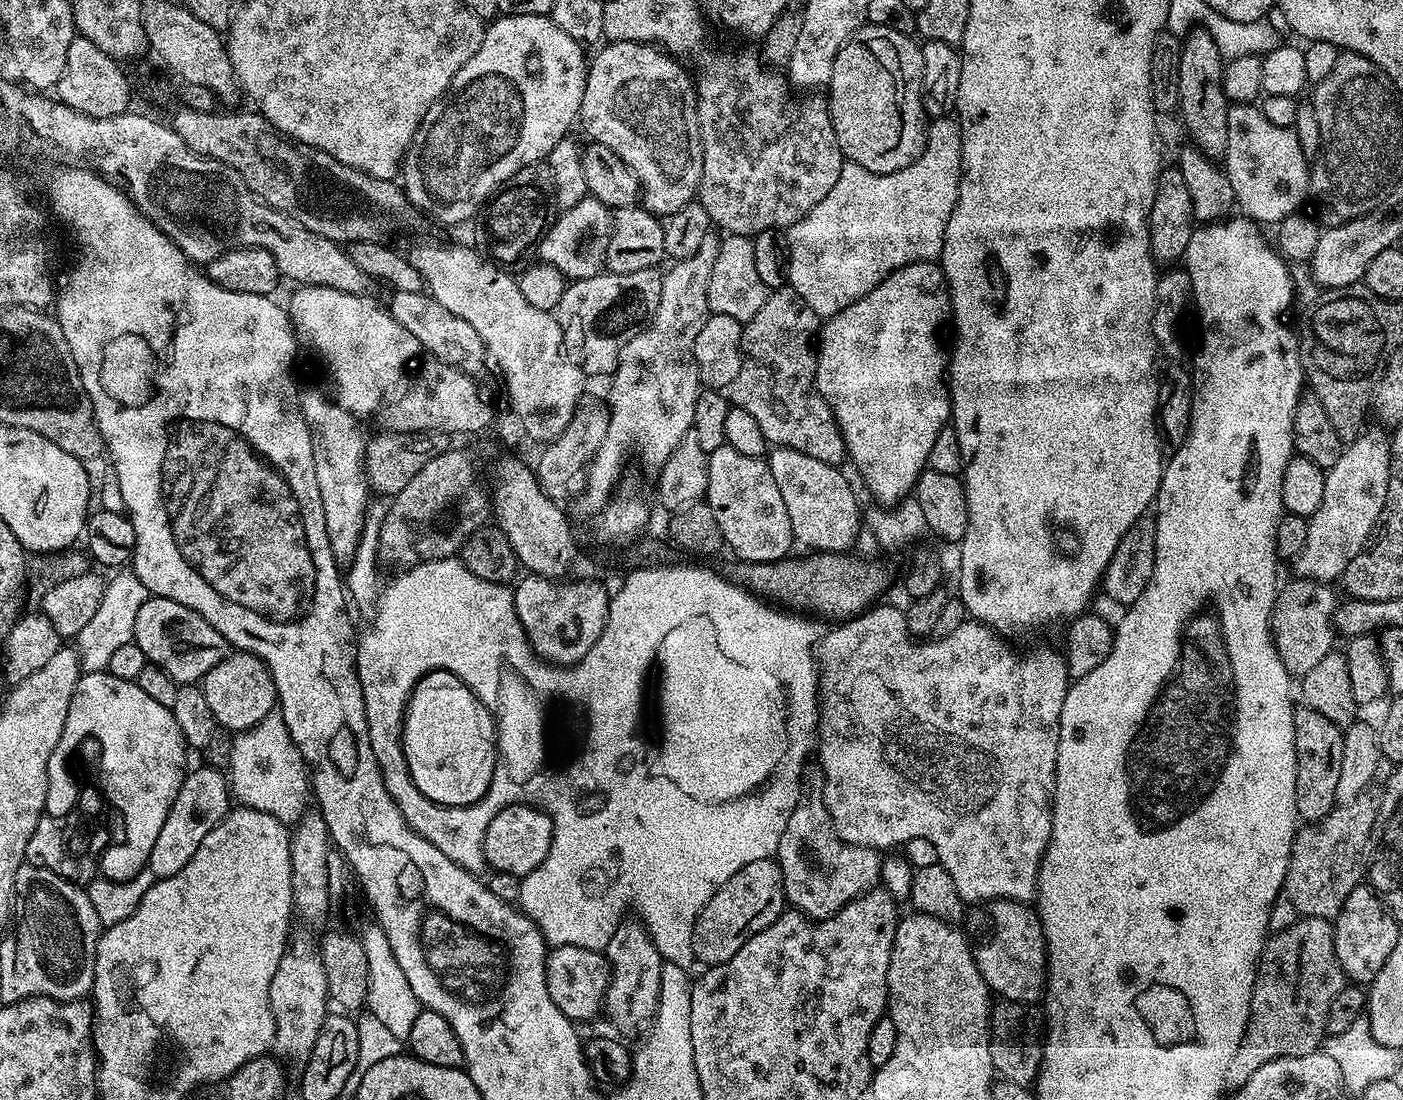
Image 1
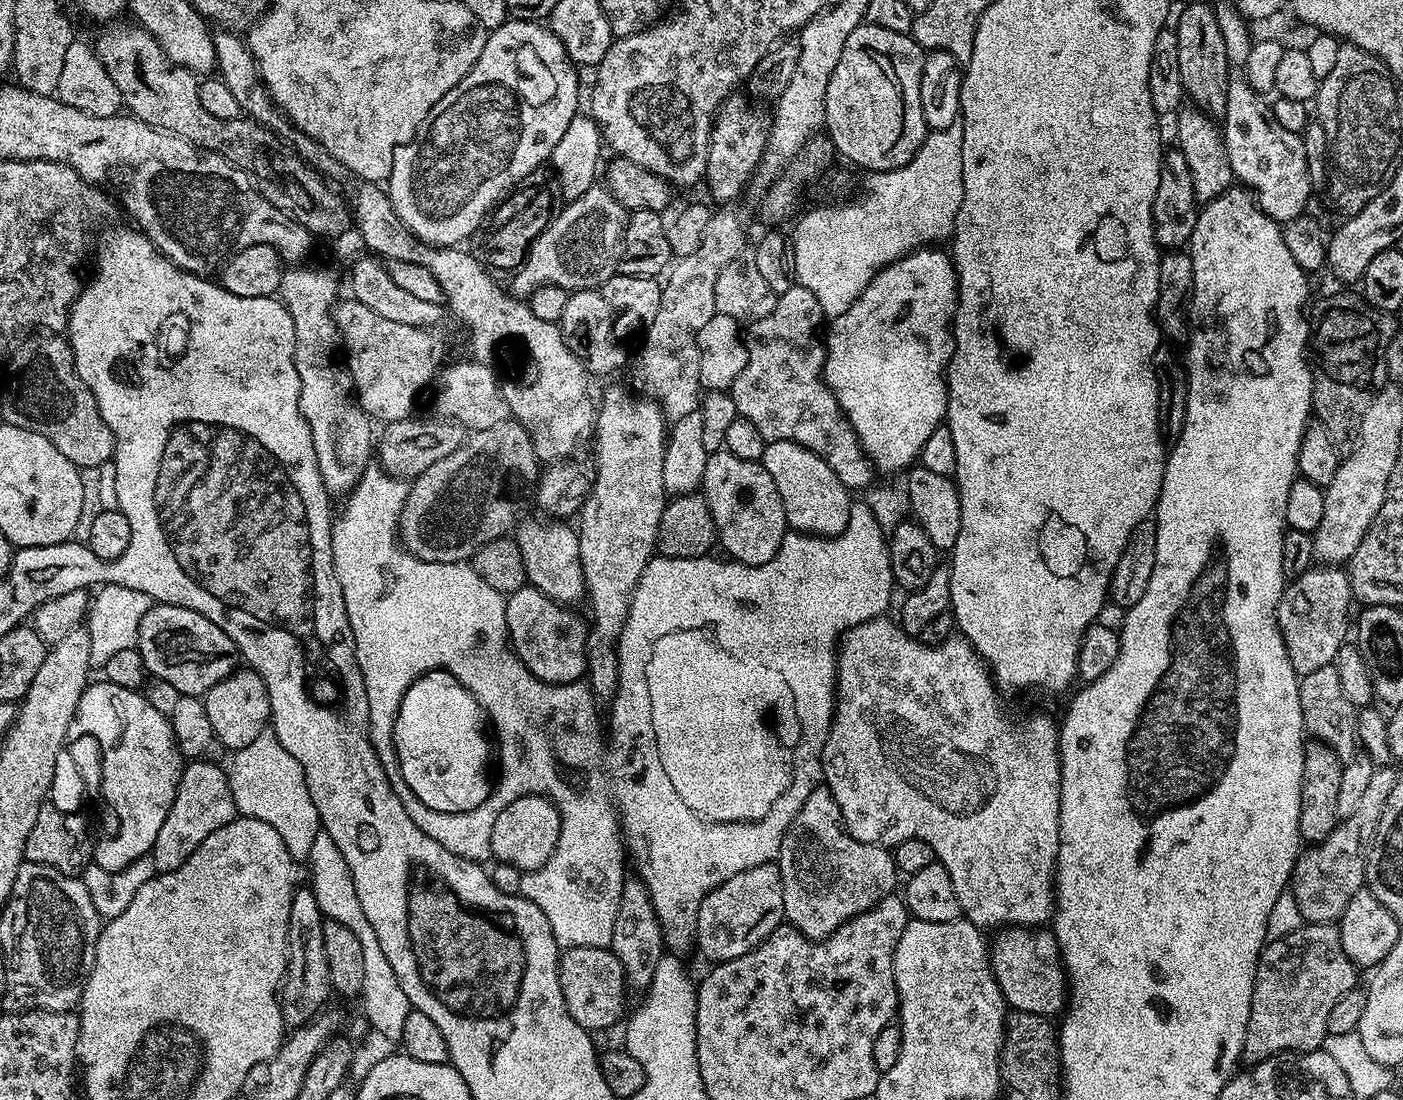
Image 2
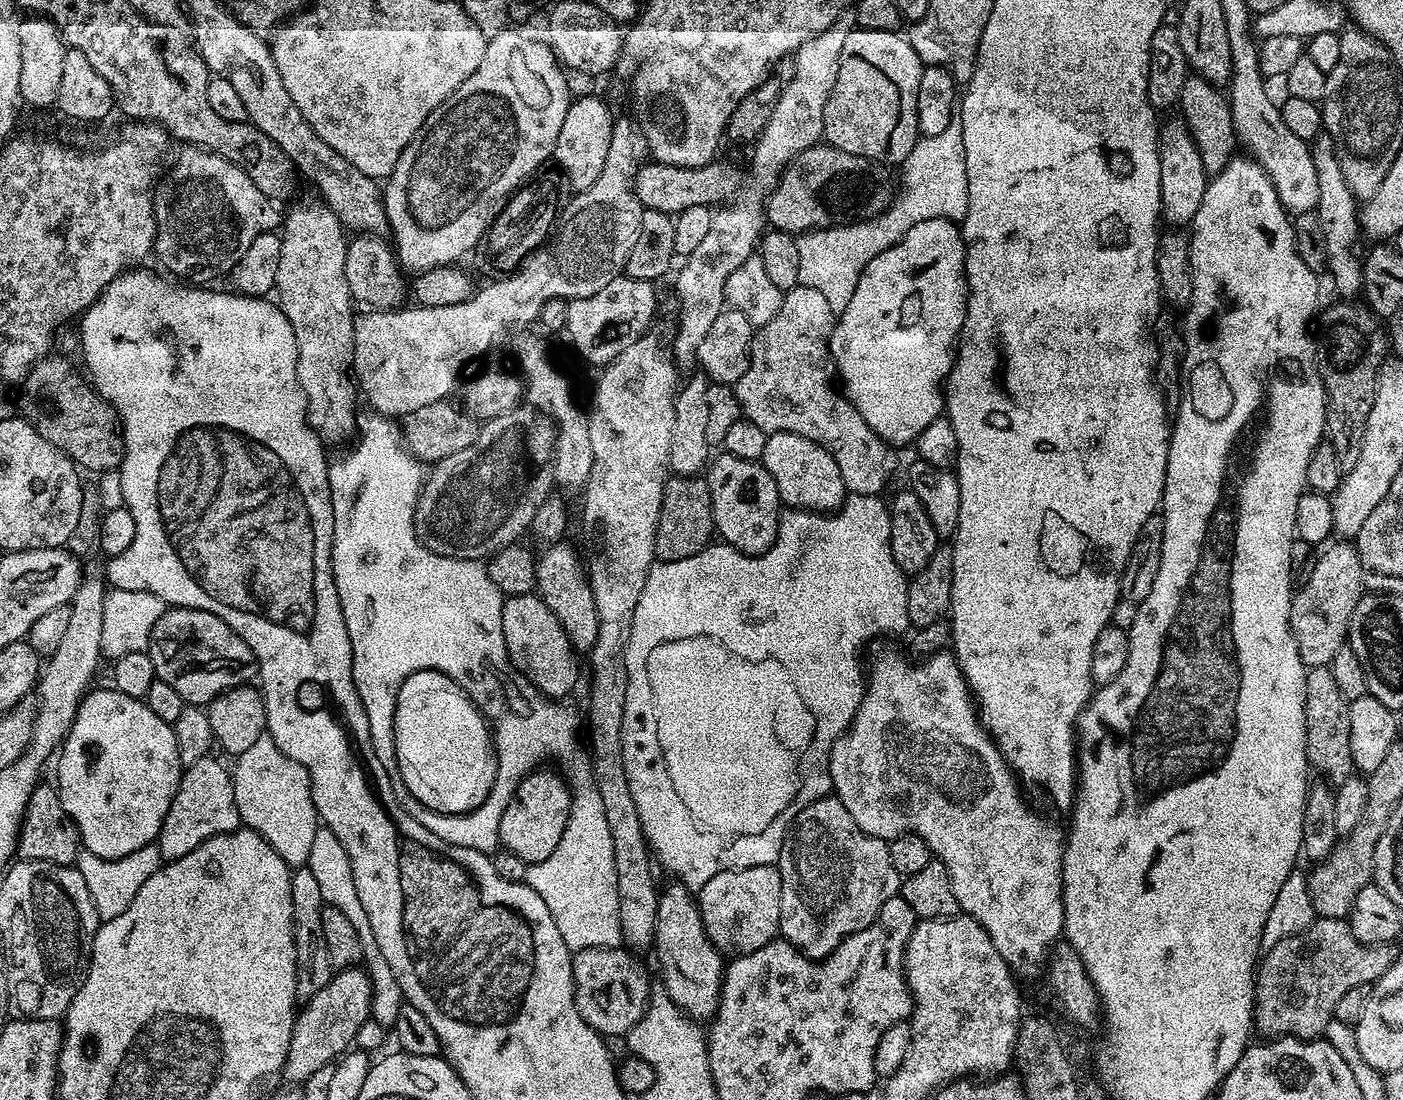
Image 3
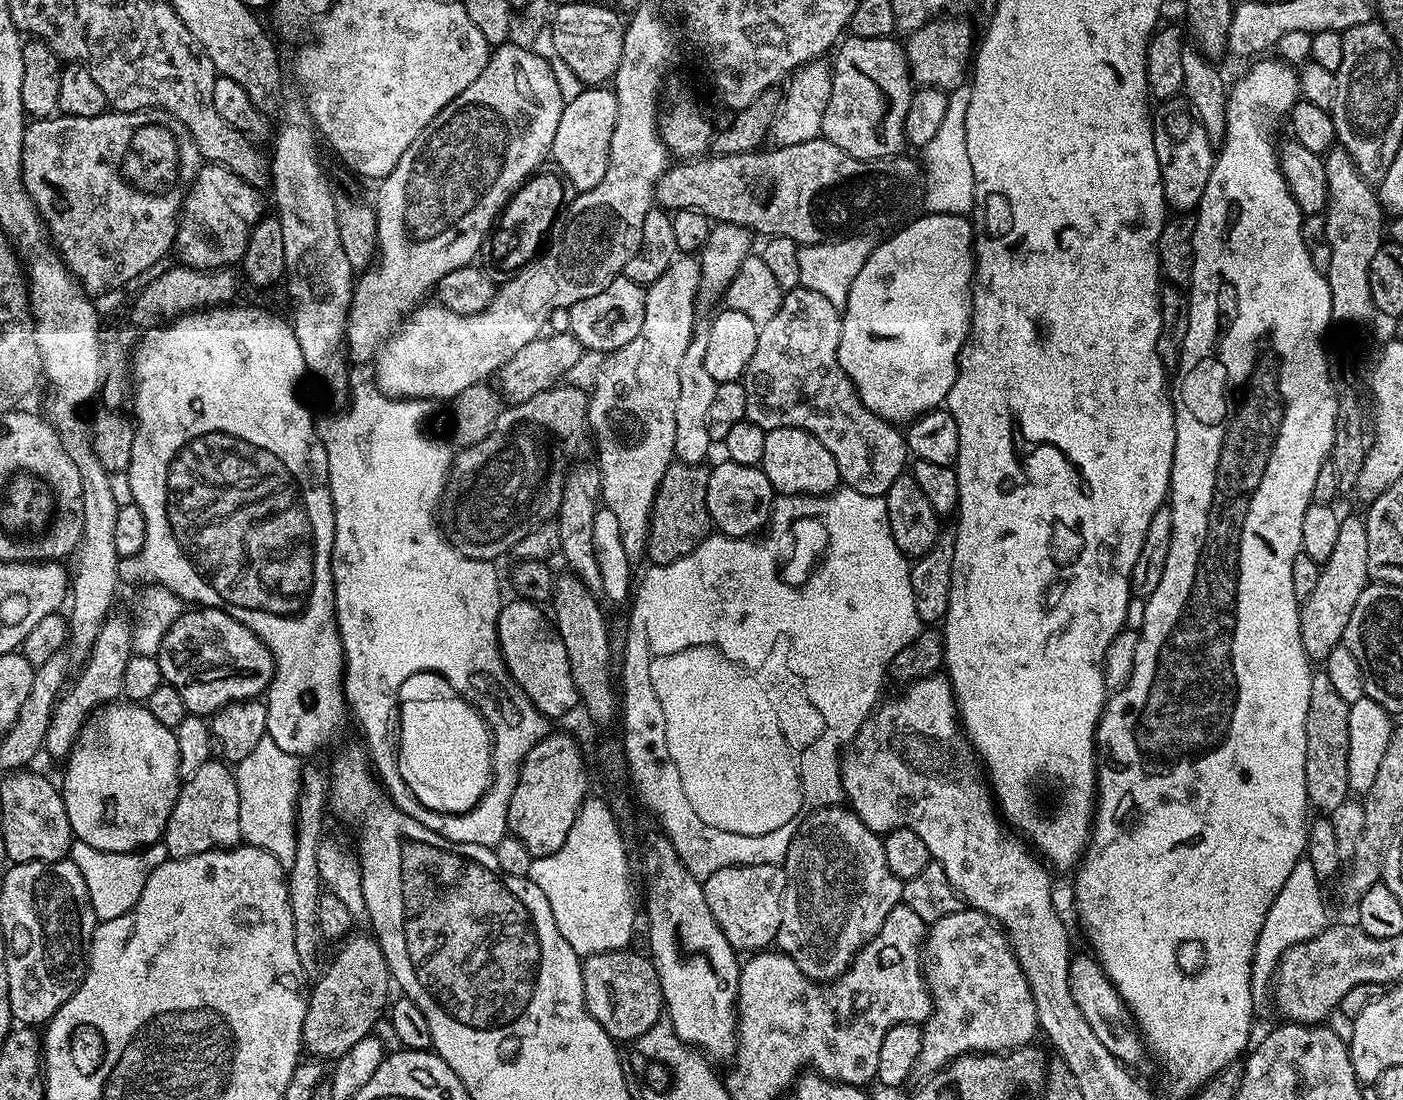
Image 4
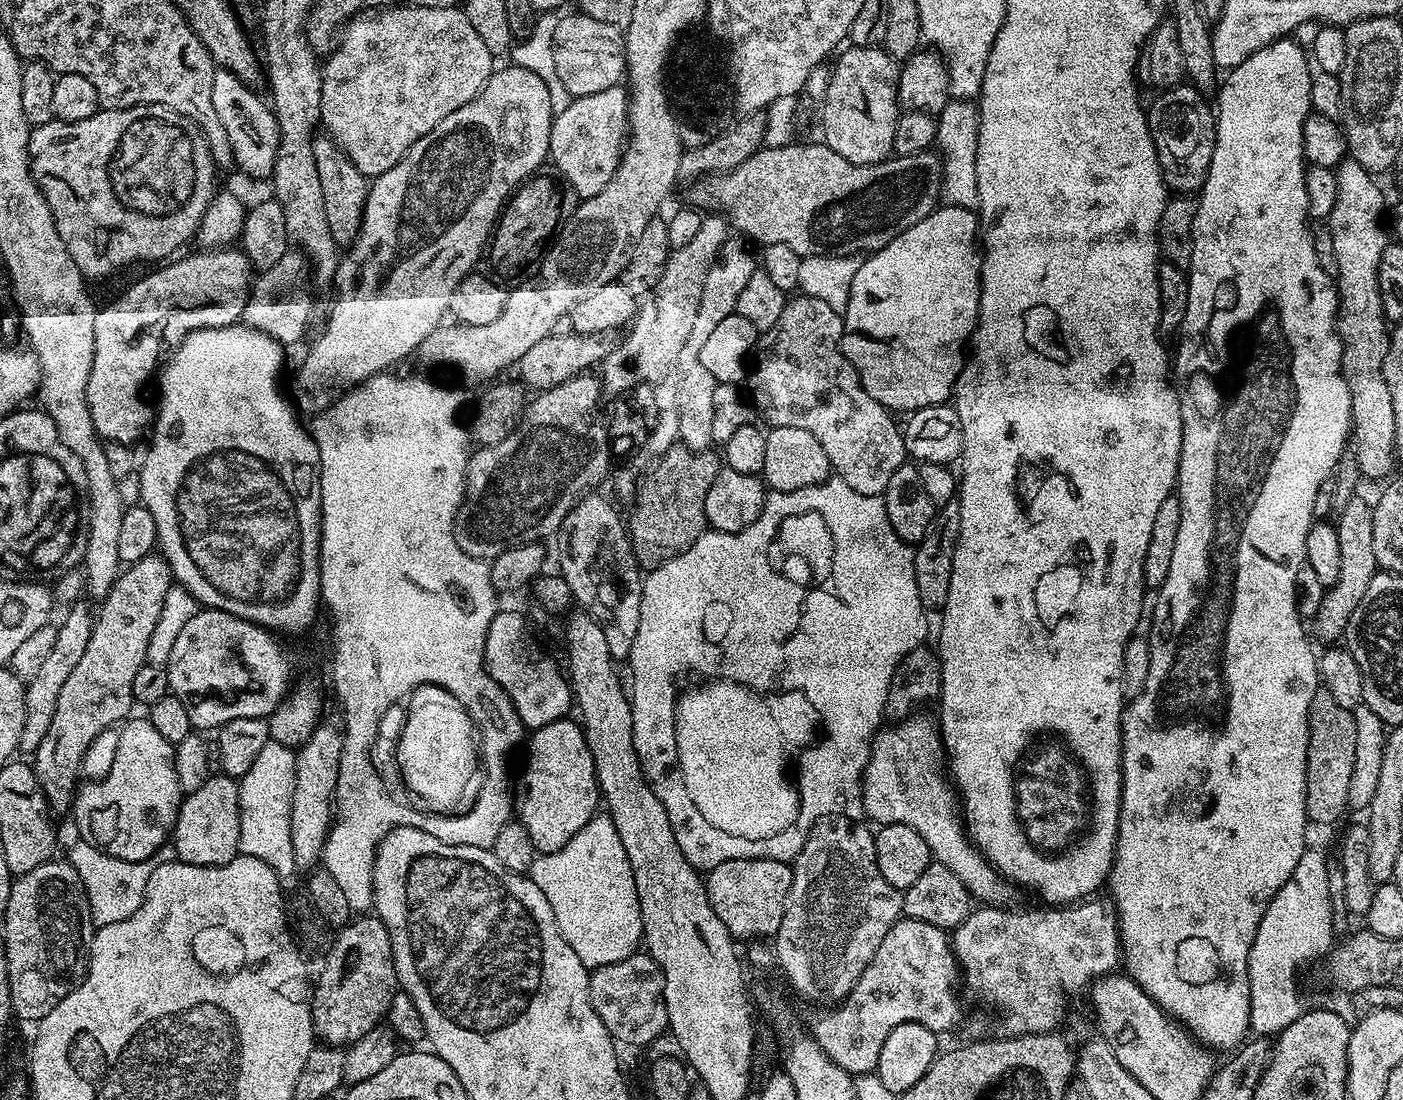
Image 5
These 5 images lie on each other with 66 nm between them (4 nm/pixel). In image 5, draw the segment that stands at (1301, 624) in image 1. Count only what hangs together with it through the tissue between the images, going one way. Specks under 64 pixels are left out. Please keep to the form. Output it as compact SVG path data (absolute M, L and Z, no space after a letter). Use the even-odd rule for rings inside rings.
M1360 498L1350 500L1340 514L1335 517L1338 546L1342 546L1342 566L1338 582L1334 582L1325 591L1320 605L1316 607L1314 623L1316 632L1324 642L1336 642L1343 637L1346 626L1350 622L1350 614L1362 602L1362 594L1366 594L1370 582L1376 576L1378 565L1374 558L1374 518L1372 517L1373 505L1367 504Z

